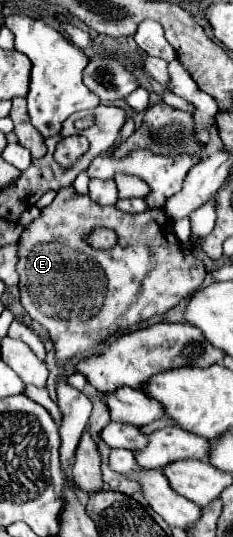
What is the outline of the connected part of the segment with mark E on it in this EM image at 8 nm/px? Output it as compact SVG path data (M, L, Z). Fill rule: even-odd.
M63 188L63 190L59 190L57 196L55 196L55 200L53 200L47 208L41 210L41 216L35 218L35 220L23 230L23 234L21 234L21 238L19 238L19 262L17 262L17 272L19 272L19 296L21 296L21 304L23 304L23 308L27 310L27 314L29 314L33 320L37 320L37 322L49 332L49 338L51 338L53 344L55 344L55 358L57 358L57 366L59 366L59 368L65 368L65 366L69 366L69 364L75 364L75 362L77 362L79 358L83 358L85 354L91 354L101 342L105 342L105 338L109 338L109 336L113 336L113 334L117 334L117 332L121 332L121 330L125 330L125 328L129 328L129 326L135 326L135 324L143 322L143 320L147 320L147 318L151 318L151 316L165 314L167 310L171 310L173 306L177 306L183 298L195 294L195 292L201 288L201 284L203 284L203 280L205 280L205 274L207 274L203 262L199 262L193 254L185 254L185 252L183 252L183 248L181 248L181 244L179 244L179 240L177 240L177 236L175 236L175 232L173 232L173 222L167 218L167 214L165 214L163 210L157 210L157 208L155 208L155 210L145 210L145 212L141 212L141 214L123 214L123 212L119 212L115 206L99 206L99 204L91 202L89 196L79 196L73 188ZM99 226L101 226L101 228L111 228L111 230L117 234L117 244L111 246L111 250L95 250L95 248L91 248L91 246L87 244L87 240L85 240L87 234L89 234L93 228L99 228Z

